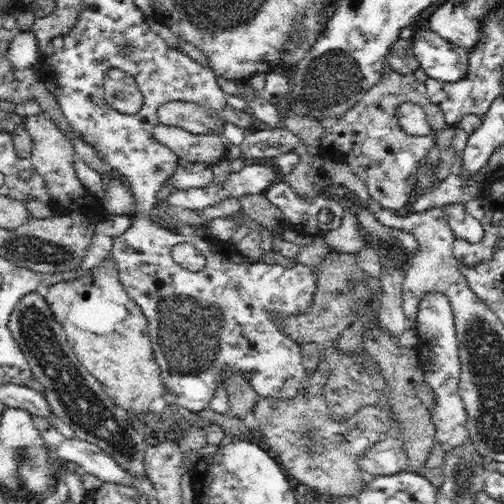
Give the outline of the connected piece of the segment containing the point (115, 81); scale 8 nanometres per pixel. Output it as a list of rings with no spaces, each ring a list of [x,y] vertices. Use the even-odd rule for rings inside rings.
[[[110,70],[104,75],[103,87],[109,105],[122,114],[136,114],[143,105],[143,94],[131,74]]]

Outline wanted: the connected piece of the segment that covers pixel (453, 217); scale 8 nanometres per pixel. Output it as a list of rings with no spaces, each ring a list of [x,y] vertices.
[[[465,202],[444,206],[444,215],[457,238],[476,244],[484,237],[484,227],[469,212],[466,212]]]

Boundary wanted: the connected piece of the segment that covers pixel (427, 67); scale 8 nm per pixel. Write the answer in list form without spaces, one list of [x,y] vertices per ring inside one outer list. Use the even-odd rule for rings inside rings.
[[[413,30],[412,51],[428,77],[458,82],[468,72],[468,50],[440,37],[432,30]]]

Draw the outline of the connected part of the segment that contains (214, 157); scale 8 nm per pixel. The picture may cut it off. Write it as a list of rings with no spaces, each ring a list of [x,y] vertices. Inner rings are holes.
[[[158,122],[152,130],[152,137],[186,162],[211,165],[226,156],[226,146],[220,135],[192,134],[178,126],[166,126]]]

